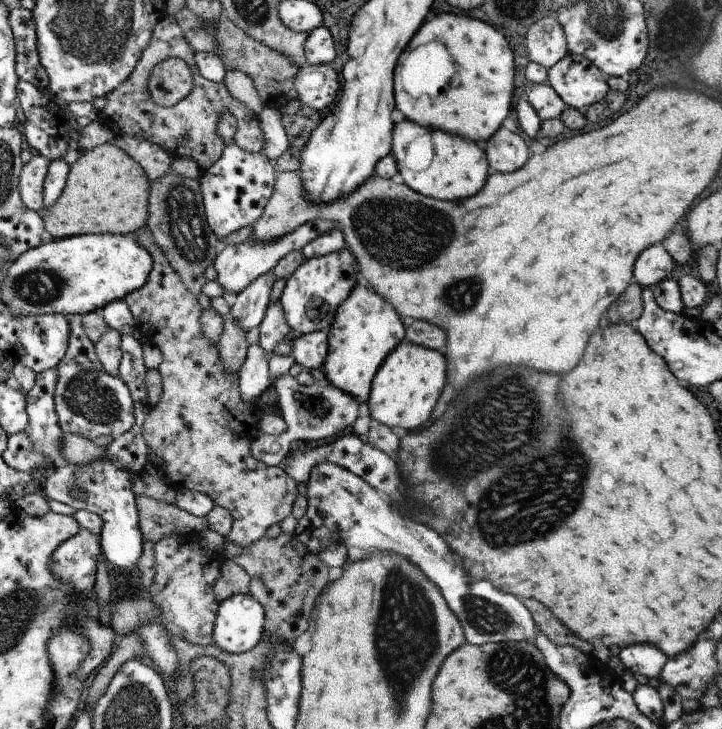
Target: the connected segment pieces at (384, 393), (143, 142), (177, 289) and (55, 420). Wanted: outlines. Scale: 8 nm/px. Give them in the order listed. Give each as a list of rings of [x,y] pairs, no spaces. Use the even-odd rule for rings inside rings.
[[[403,341],[386,356],[372,381],[370,398],[365,405],[373,420],[390,428],[414,430],[428,422],[446,380],[446,360],[440,352]]]
[[[136,135],[116,136],[114,141],[126,154],[137,159],[145,170],[146,178],[153,183],[158,178],[164,178],[172,167],[174,157],[164,148],[152,144],[150,140]]]
[[[147,225],[142,226],[136,233],[138,242],[153,255],[153,270],[150,270],[149,280],[142,288],[133,291],[123,299],[130,308],[137,324],[150,340],[162,352],[162,364],[158,368],[162,377],[162,394],[159,401],[147,414],[143,424],[146,455],[156,454],[162,458],[166,483],[177,491],[194,490],[204,492],[212,498],[215,506],[222,506],[230,511],[233,525],[226,534],[225,540],[247,547],[266,535],[266,530],[274,524],[280,524],[291,514],[291,510],[298,495],[297,482],[281,466],[271,467],[260,462],[250,454],[253,440],[256,440],[260,431],[257,429],[259,420],[264,414],[256,402],[246,404],[240,398],[238,373],[228,374],[222,368],[218,344],[210,342],[202,334],[200,316],[203,308],[197,297],[184,286],[182,278],[178,276],[168,258],[154,238]]]
[[[58,369],[45,370],[36,374],[34,388],[28,395],[29,426],[25,430],[36,452],[52,462],[52,467],[64,464],[60,454],[63,430],[54,406],[54,392],[58,382]]]

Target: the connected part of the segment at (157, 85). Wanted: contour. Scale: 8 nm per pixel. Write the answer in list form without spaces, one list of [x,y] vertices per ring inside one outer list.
[[[181,57],[160,62],[150,74],[150,90],[160,108],[171,107],[186,98],[193,87],[193,76]]]

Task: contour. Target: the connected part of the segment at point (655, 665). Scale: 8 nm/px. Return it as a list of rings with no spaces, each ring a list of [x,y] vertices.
[[[632,644],[624,647],[619,656],[626,671],[642,674],[649,679],[653,676],[658,677],[668,660],[667,655],[660,648],[654,648],[648,644]]]

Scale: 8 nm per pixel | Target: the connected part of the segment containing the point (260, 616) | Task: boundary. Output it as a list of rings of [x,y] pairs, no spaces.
[[[250,592],[230,596],[219,603],[214,621],[214,646],[228,654],[242,654],[262,639],[266,614]]]

